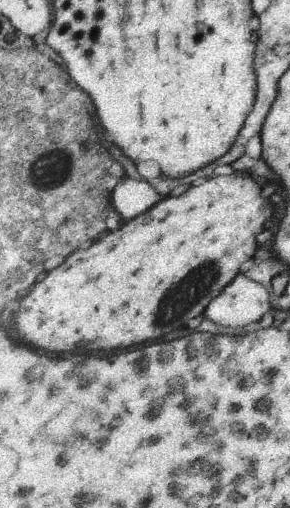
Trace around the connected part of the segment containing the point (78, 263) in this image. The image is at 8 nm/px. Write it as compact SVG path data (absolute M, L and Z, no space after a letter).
M240 171L240 173L232 173L232 175L220 175L220 177L212 177L212 179L204 181L202 185L192 185L186 193L160 201L158 205L148 209L144 215L124 223L120 229L108 233L104 239L96 241L88 249L80 249L80 251L72 253L60 267L56 267L42 283L38 283L34 287L30 297L26 297L20 303L20 309L16 313L16 335L18 335L18 339L22 343L40 347L44 351L52 351L54 349L58 353L96 353L98 349L112 351L112 349L118 349L118 347L126 349L130 345L138 345L138 343L144 343L144 341L154 341L154 339L158 339L162 335L168 335L174 329L192 325L192 321L196 321L200 325L202 317L198 317L198 315L202 315L206 311L206 307L230 285L230 281L240 273L240 267L244 263L252 261L252 257L254 257L254 253L258 249L256 235L264 231L264 225L272 219L272 215L274 215L274 203L270 201L270 197L262 195L262 185L256 183L250 173Z

